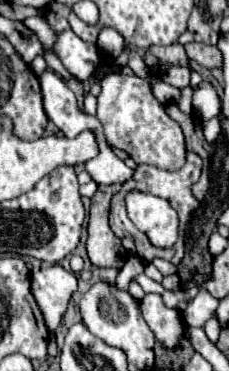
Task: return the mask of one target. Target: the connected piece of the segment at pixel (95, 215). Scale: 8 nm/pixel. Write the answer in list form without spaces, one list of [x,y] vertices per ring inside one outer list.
[[[120,184],[98,186],[90,204],[90,220],[88,220],[88,240],[86,250],[88,258],[98,268],[122,268],[126,262],[126,250],[122,242],[114,236],[108,226],[110,200],[120,190]]]

